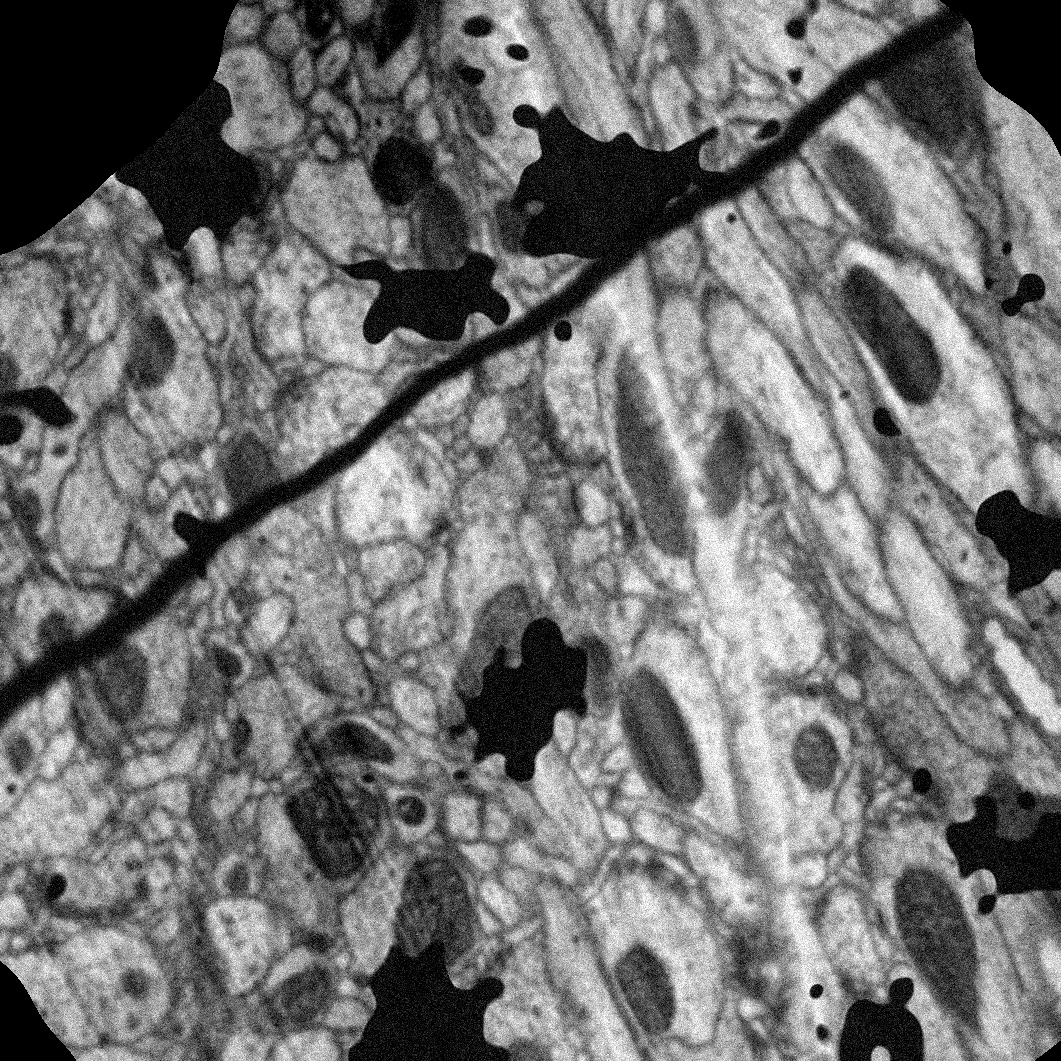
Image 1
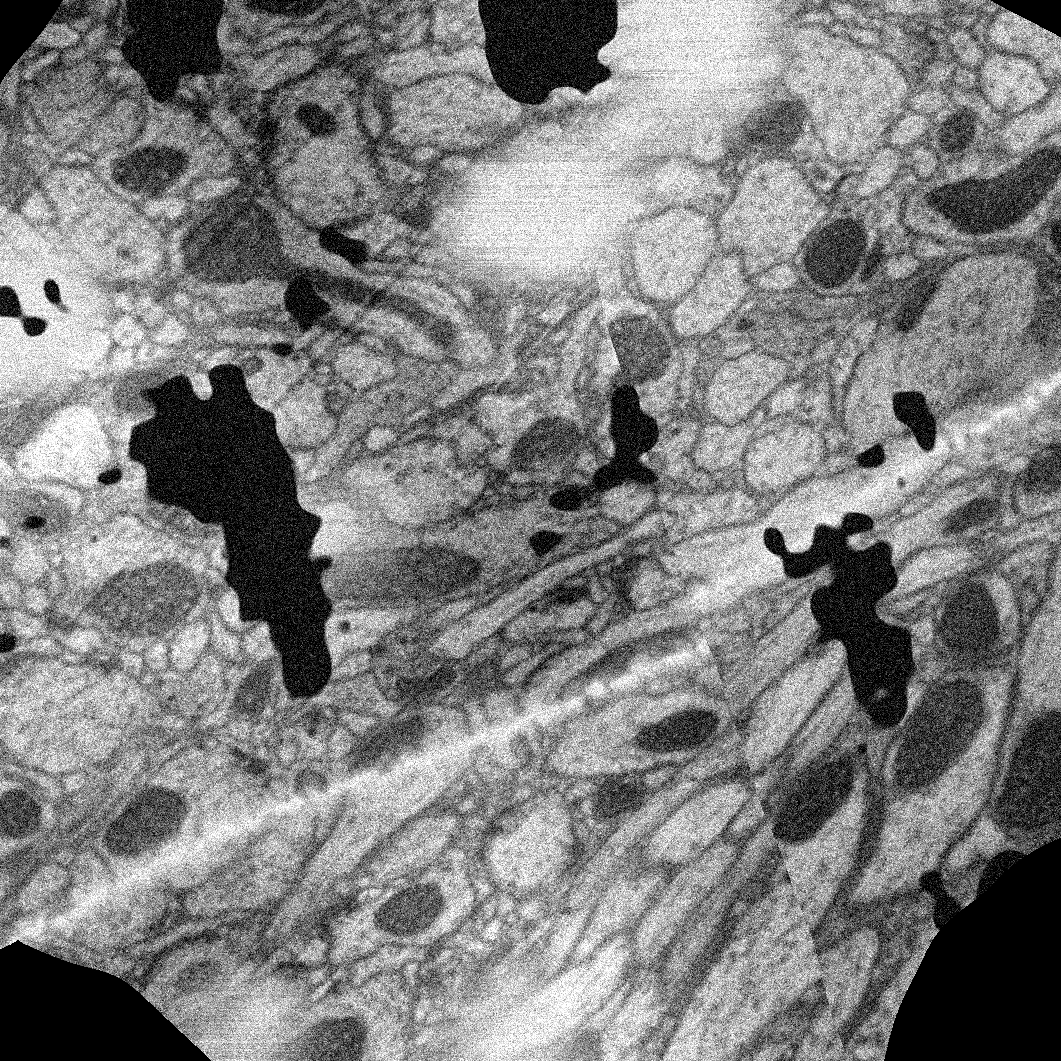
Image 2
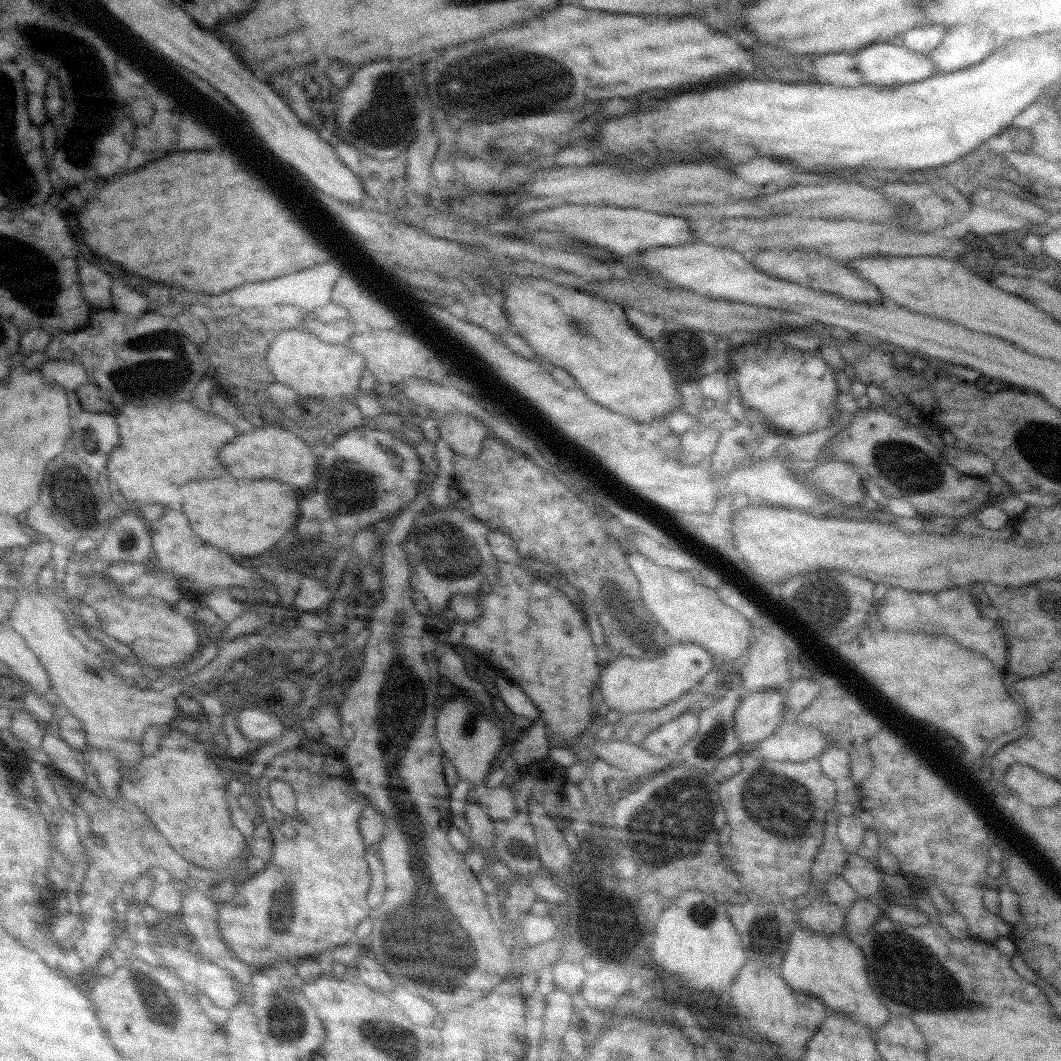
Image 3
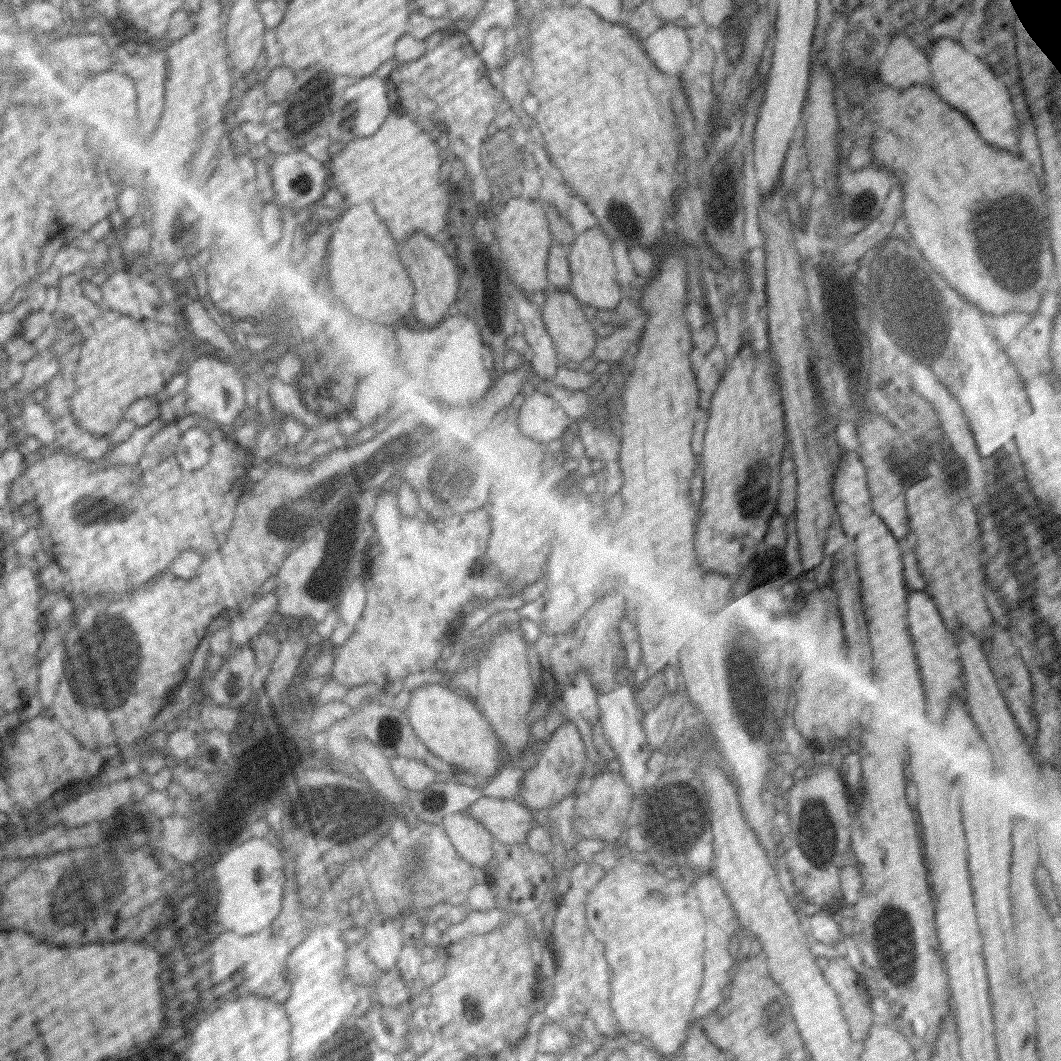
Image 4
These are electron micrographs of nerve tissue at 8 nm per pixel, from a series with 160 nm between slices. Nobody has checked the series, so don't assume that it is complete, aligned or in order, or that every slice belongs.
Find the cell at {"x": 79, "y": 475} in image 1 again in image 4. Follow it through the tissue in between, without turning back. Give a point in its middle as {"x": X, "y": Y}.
{"x": 123, "y": 360}

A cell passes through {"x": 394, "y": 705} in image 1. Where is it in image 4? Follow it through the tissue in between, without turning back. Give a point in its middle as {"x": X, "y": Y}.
{"x": 449, "y": 725}

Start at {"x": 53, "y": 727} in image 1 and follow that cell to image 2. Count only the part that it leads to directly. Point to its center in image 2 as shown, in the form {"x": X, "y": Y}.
{"x": 217, "y": 187}

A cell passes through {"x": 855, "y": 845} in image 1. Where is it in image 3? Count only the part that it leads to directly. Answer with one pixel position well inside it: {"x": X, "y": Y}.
{"x": 973, "y": 464}

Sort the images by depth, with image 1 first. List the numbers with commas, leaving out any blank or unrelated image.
1, 2, 3, 4

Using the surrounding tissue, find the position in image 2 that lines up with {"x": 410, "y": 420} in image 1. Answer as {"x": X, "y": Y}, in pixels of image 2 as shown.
{"x": 586, "y": 420}

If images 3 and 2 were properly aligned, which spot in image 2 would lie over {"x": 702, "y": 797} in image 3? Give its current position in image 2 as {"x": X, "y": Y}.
{"x": 206, "y": 541}

